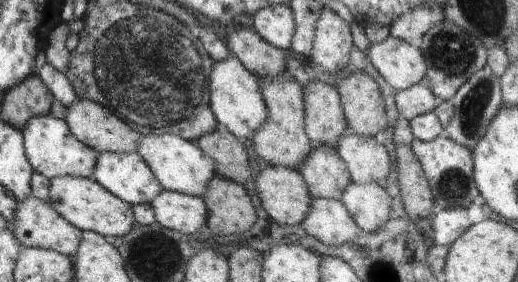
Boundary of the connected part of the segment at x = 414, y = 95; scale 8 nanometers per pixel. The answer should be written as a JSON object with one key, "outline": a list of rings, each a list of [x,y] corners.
{"outline":[[[425,82],[397,91],[395,95],[396,109],[400,116],[407,120],[433,111],[440,102]]]}

